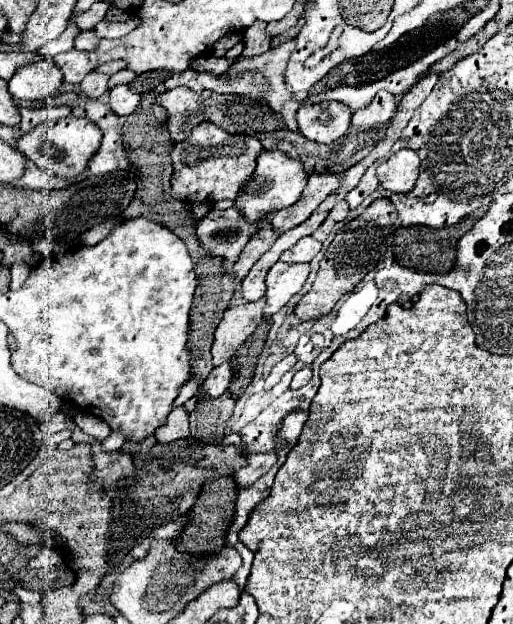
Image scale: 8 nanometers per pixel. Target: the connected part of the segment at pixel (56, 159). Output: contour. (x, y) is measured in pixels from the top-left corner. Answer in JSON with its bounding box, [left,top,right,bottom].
[16,116,102,180]

